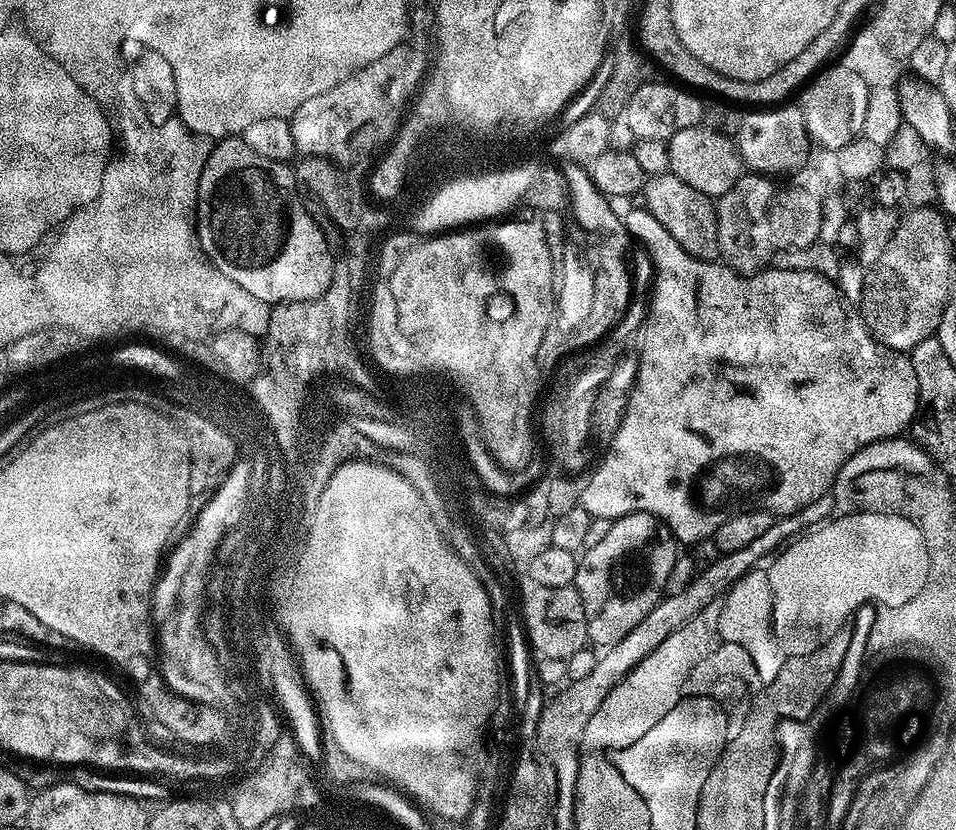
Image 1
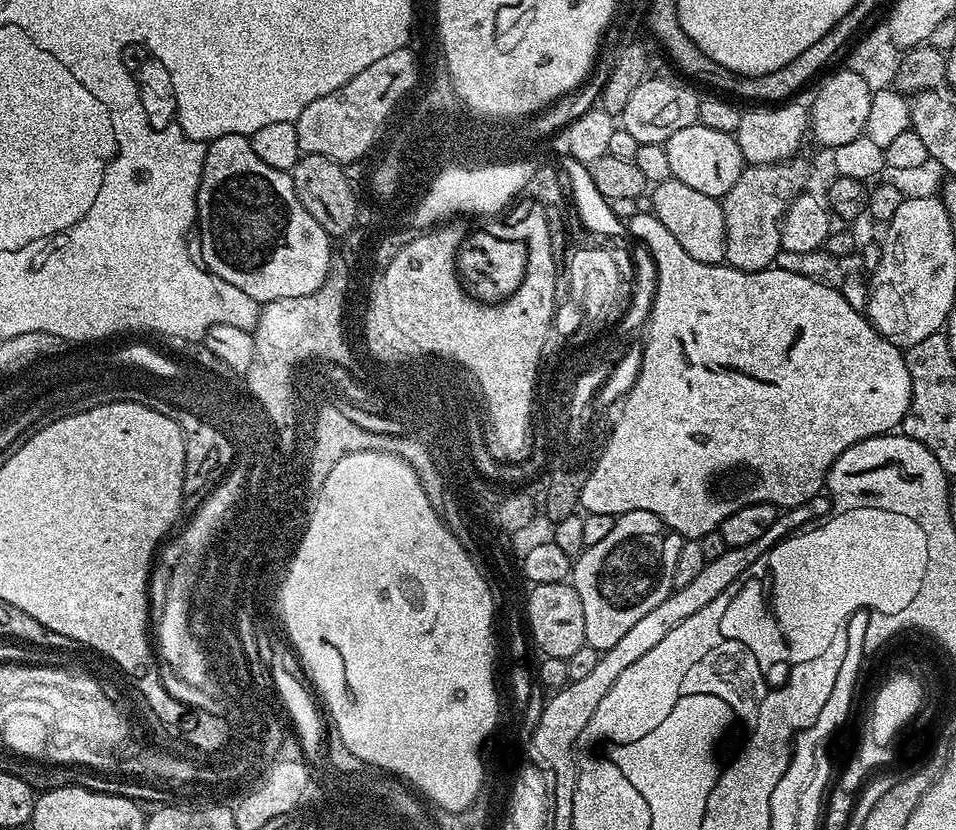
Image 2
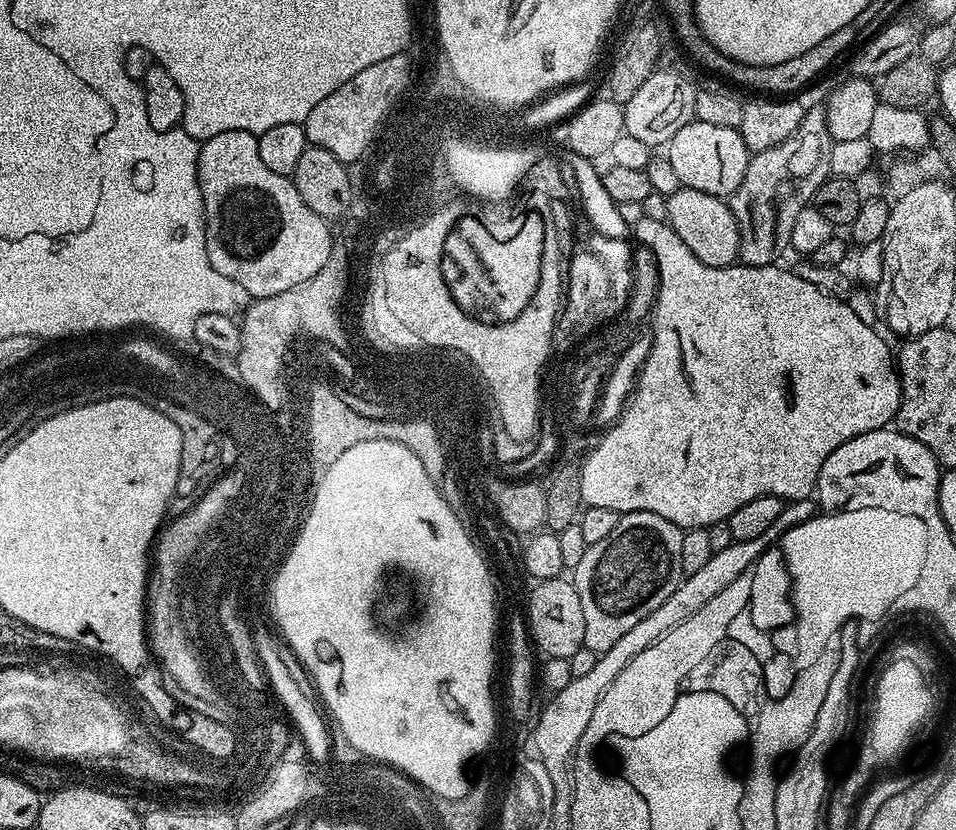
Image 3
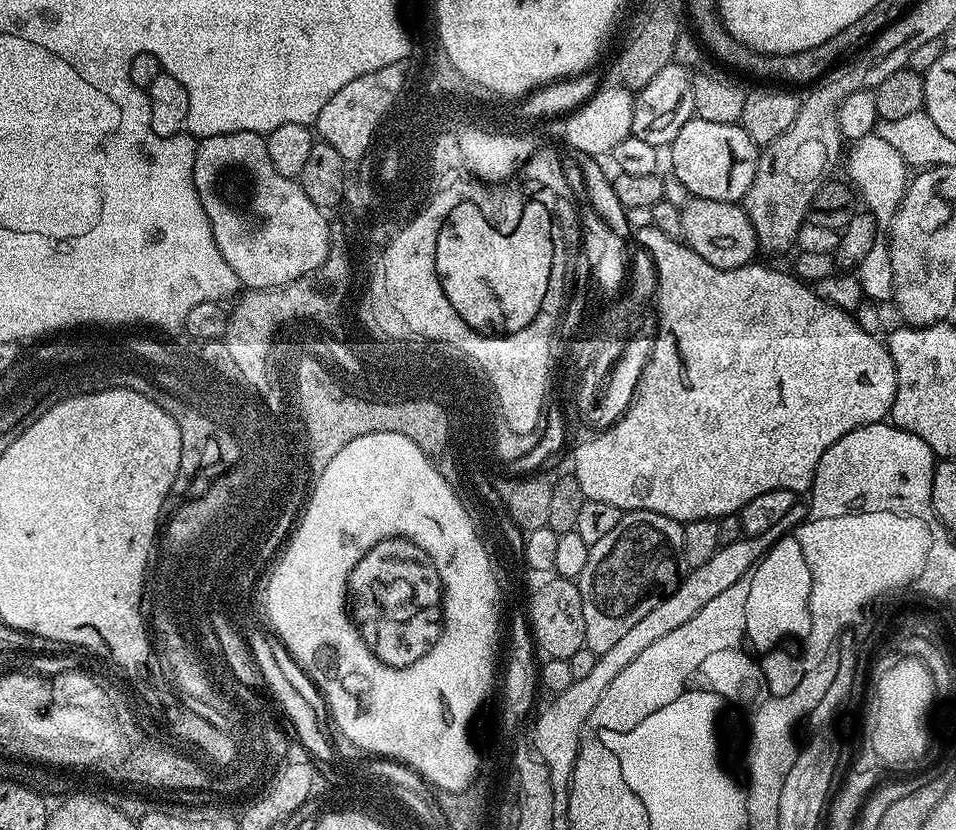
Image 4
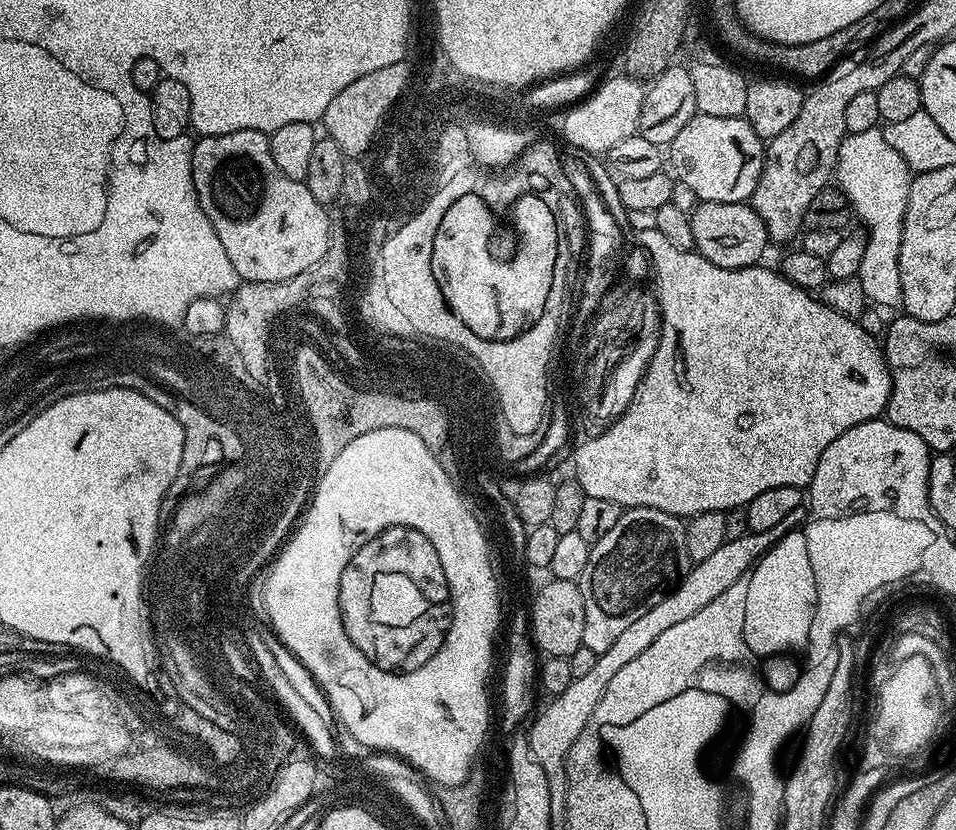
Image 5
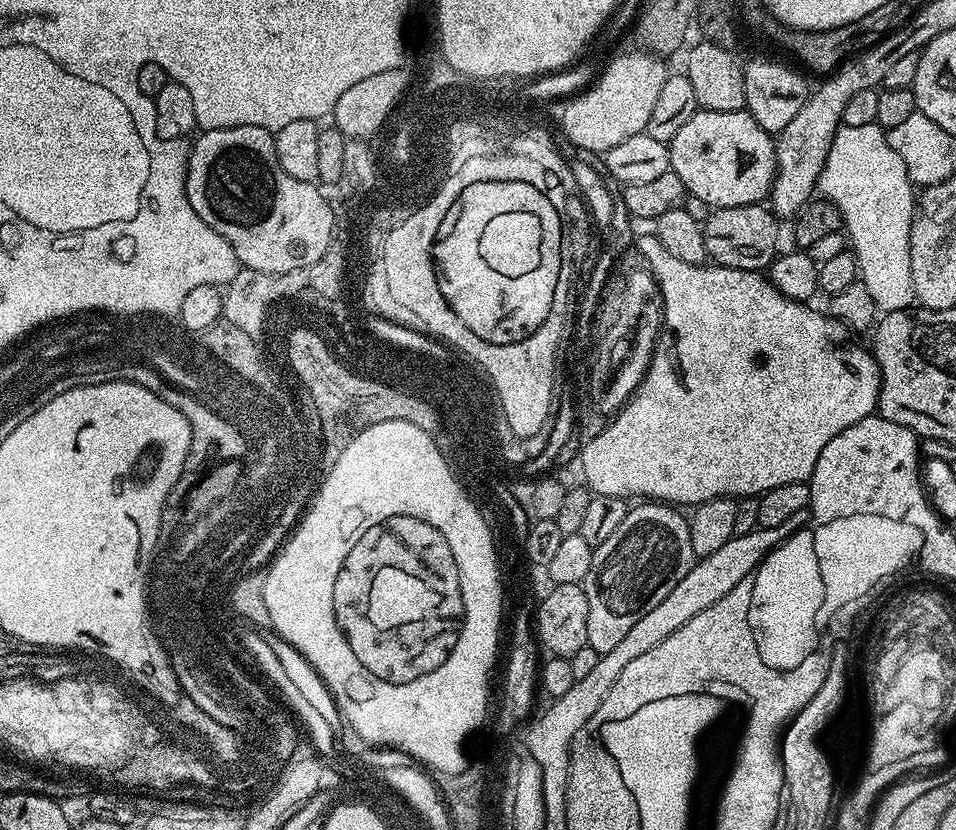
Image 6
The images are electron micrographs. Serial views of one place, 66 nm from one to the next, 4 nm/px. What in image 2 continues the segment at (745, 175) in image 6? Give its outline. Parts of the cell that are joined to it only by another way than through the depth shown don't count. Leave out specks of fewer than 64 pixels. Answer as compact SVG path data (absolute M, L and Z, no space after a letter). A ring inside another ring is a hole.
M699 122L686 126L686 130L678 130L678 134L670 134L670 138L663 145L670 162L671 179L686 182L701 194L710 194L722 198L738 182L738 174L746 166L744 156L735 135L722 130L710 130L710 126Z

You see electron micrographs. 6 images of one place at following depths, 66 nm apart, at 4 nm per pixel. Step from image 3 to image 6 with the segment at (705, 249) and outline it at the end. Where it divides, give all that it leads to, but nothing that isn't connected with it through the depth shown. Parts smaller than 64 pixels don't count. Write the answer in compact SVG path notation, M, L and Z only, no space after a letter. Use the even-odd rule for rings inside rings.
M763 203L712 210L708 220L702 224L708 260L722 268L741 268L747 272L767 269L776 259L778 249L781 247L780 228L776 223L778 223L776 213Z

